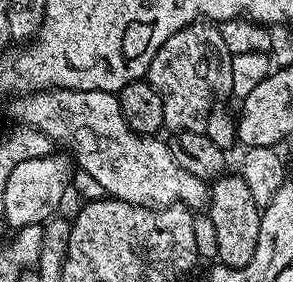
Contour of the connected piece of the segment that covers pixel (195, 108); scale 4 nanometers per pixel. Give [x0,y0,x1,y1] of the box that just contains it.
[146,20,232,132]

